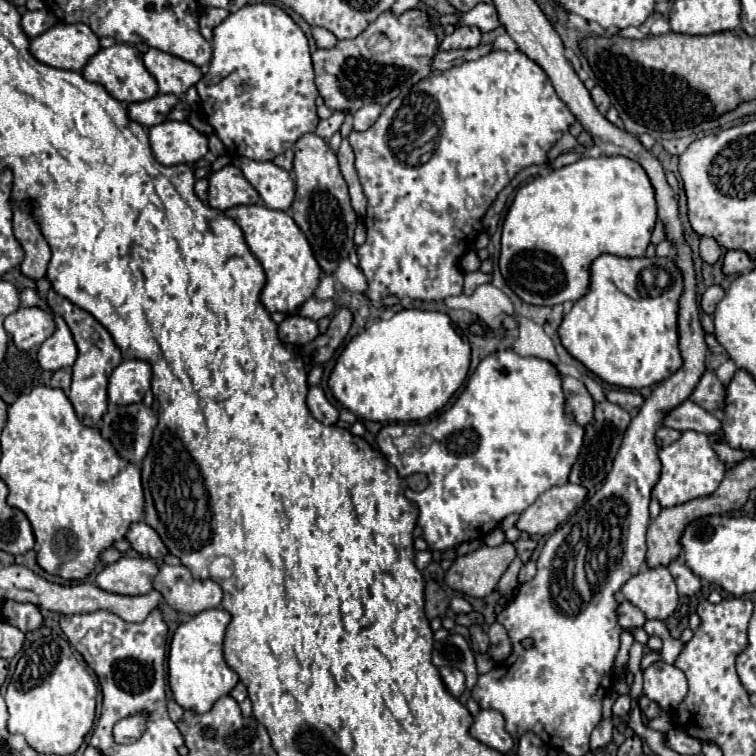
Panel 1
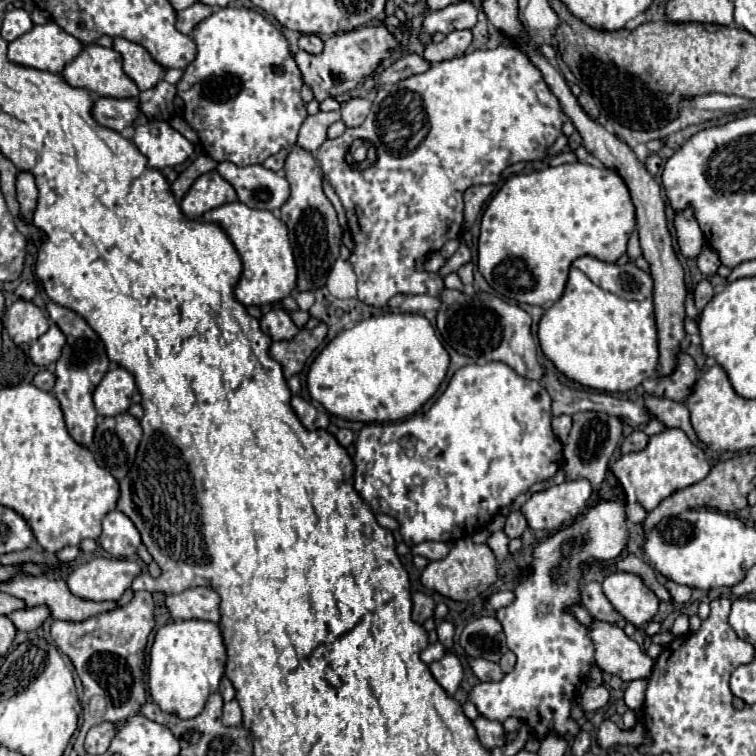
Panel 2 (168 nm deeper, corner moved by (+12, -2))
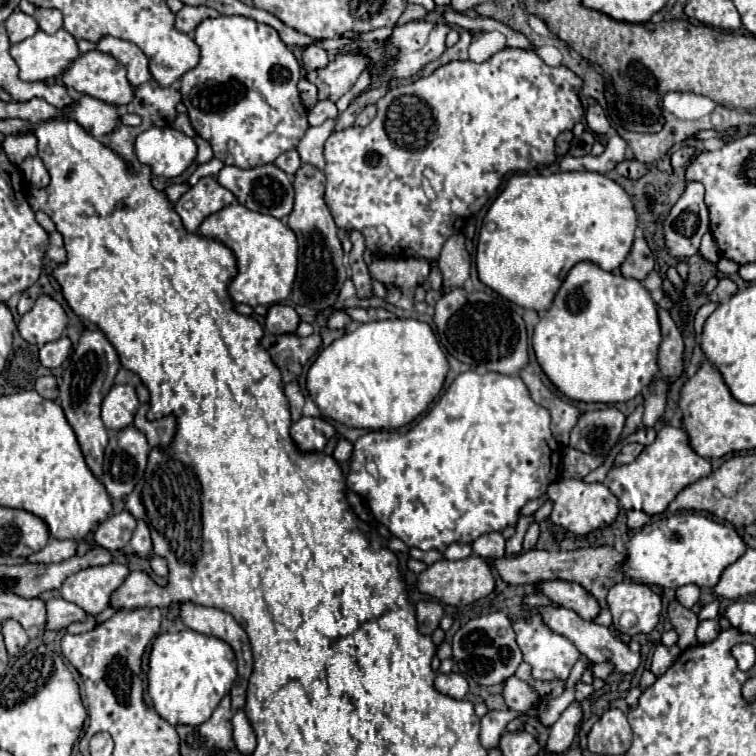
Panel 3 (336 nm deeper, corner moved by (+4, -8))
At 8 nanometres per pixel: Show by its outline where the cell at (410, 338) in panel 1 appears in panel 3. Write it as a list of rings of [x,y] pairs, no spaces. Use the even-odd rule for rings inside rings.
[[[388,319],[388,321],[374,321],[374,323],[362,323],[356,331],[352,333],[344,333],[340,339],[336,339],[332,345],[328,345],[320,355],[318,359],[312,363],[310,371],[308,371],[308,393],[312,397],[312,401],[320,407],[322,415],[324,417],[330,417],[334,421],[340,421],[344,423],[346,427],[358,427],[358,429],[398,429],[412,423],[416,417],[420,417],[428,405],[438,397],[440,389],[444,387],[444,379],[448,375],[448,361],[446,361],[446,355],[442,353],[440,345],[438,345],[438,339],[432,331],[432,327],[428,323],[422,323],[422,321],[416,321],[416,319]]]

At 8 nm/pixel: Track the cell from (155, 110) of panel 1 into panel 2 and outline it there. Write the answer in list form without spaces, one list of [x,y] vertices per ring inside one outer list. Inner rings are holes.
[[[102,97],[102,99],[96,99],[92,107],[92,117],[96,119],[96,123],[112,131],[122,131],[124,127],[132,125],[136,115],[138,115],[136,99]]]

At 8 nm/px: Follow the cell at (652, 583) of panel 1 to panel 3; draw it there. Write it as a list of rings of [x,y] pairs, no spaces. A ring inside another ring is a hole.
[[[636,581],[616,583],[608,593],[608,607],[614,617],[614,627],[618,631],[626,631],[628,635],[650,633],[662,613],[662,599],[648,585]],[[624,611],[632,611],[636,615],[636,623],[630,629],[622,629],[620,615]]]

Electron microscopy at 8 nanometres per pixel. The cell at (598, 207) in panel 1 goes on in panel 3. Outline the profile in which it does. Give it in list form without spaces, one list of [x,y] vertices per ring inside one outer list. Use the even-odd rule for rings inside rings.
[[[560,171],[545,175],[523,172],[513,174],[504,191],[490,205],[484,225],[479,231],[475,264],[478,277],[484,285],[520,307],[548,311],[568,271],[576,263],[592,261],[604,271],[614,271],[622,265],[632,249],[636,213],[630,195],[618,183],[590,171]]]

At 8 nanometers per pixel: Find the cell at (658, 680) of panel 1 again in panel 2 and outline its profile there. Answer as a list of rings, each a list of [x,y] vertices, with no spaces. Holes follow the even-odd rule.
[[[592,619],[588,637],[594,643],[594,663],[602,671],[618,675],[624,681],[650,677],[654,661],[644,655],[638,643],[626,637],[620,627],[604,623],[600,619]]]

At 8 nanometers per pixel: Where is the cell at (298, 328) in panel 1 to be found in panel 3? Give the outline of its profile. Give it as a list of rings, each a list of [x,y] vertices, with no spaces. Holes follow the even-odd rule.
[[[274,305],[266,315],[266,333],[282,335],[282,333],[296,333],[300,325],[300,317],[290,305]]]

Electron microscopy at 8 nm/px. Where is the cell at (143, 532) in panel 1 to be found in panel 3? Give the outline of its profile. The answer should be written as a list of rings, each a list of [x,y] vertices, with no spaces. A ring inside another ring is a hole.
[[[122,511],[118,515],[108,517],[94,529],[94,541],[108,551],[122,551],[130,543],[134,529],[136,519],[128,511]]]

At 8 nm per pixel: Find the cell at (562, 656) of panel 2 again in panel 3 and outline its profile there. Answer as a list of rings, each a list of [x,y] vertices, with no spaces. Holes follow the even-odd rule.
[[[530,613],[526,617],[520,617],[514,621],[516,631],[516,643],[522,651],[524,661],[532,667],[532,677],[536,681],[566,681],[572,665],[580,659],[580,651],[572,641],[568,641],[564,635],[554,633],[542,619],[540,613]]]

